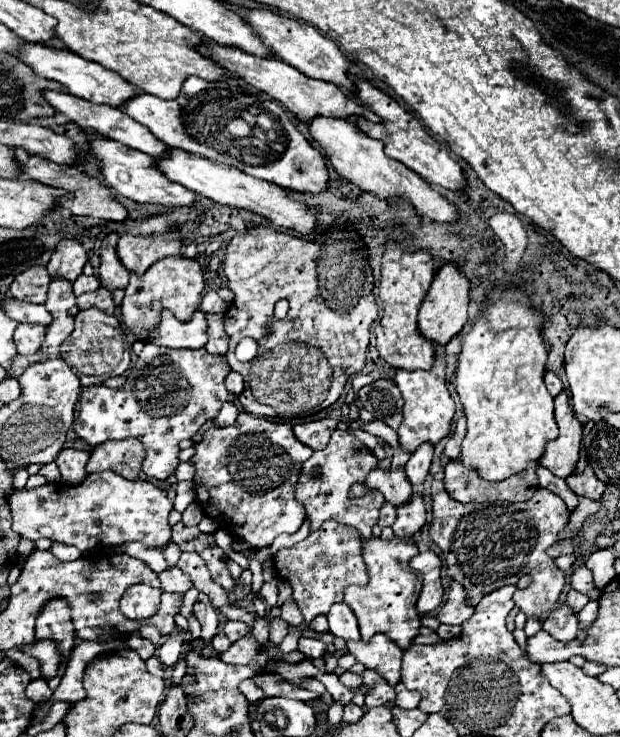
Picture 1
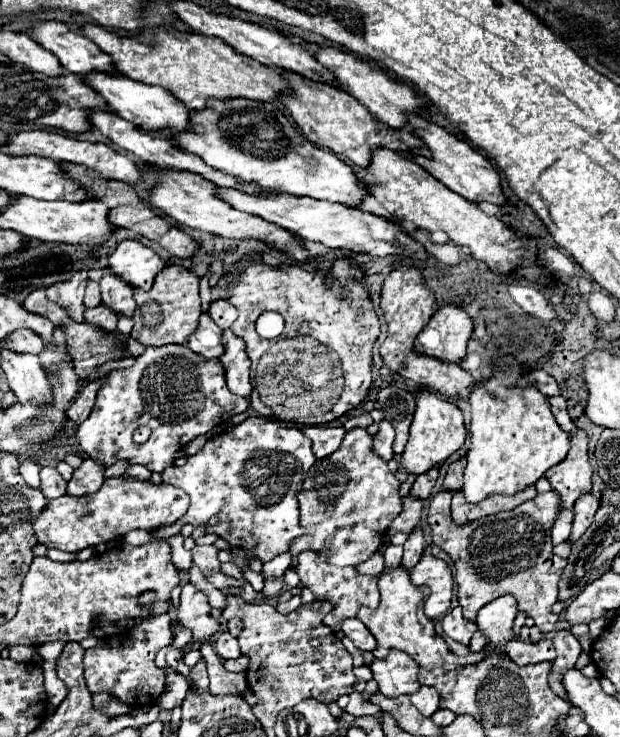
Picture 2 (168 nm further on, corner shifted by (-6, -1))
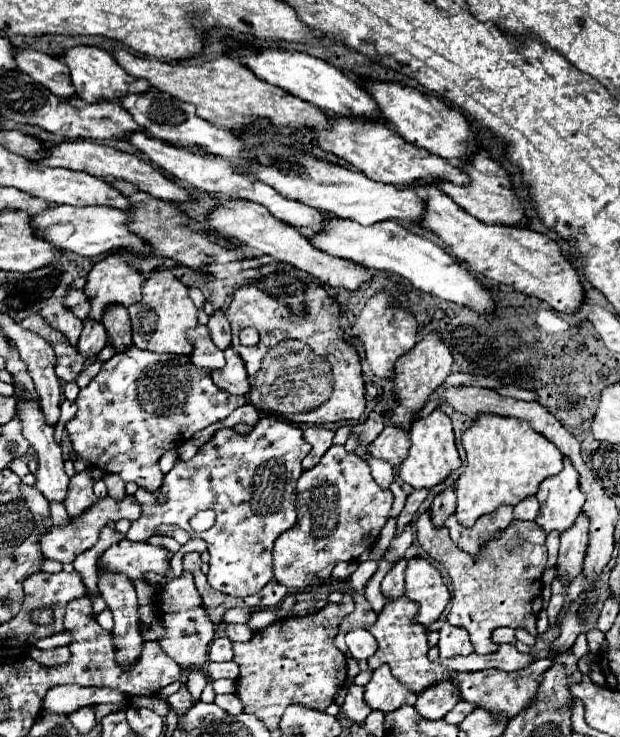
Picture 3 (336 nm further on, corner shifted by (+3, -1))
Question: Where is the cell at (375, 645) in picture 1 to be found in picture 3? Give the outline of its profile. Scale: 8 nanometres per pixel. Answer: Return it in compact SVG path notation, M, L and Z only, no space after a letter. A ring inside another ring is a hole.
M382 664L372 672L370 682L366 684L366 702L372 710L380 712L392 712L404 704L414 704L416 694L412 690L406 690L398 678L392 676L390 666Z

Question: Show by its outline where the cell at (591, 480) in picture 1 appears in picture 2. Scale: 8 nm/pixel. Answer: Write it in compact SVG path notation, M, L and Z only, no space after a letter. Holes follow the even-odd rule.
M585 494L583 498L579 498L579 502L575 504L573 512L575 512L575 520L573 520L573 530L571 530L571 536L569 536L569 542L577 542L583 532L587 532L587 528L591 526L593 522L593 516L599 508L599 500L593 496L593 494Z

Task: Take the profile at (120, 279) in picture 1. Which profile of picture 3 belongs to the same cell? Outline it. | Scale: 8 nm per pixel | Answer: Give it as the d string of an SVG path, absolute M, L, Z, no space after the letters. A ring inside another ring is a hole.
M108 306L106 314L102 314L102 324L108 332L108 342L116 346L116 352L132 344L132 330L130 330L130 318L128 318L126 308Z

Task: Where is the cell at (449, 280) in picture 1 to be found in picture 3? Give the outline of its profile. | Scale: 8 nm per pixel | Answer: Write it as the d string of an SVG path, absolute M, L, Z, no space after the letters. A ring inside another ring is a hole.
M426 334L410 352L402 354L396 362L396 376L394 376L394 392L398 398L398 408L392 412L392 422L402 428L410 428L410 422L414 420L414 414L426 404L428 396L446 380L452 366L452 354L438 338L438 334Z

